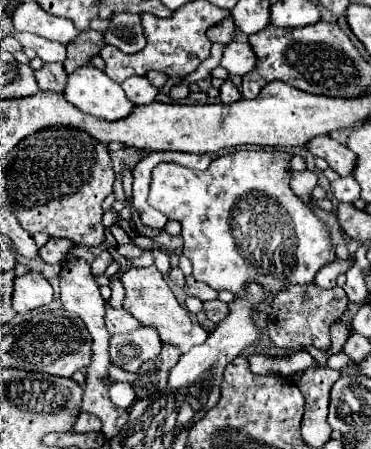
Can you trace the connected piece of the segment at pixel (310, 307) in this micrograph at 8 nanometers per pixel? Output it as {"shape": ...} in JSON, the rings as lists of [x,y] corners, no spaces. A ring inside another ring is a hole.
{"shape":[[[314,284],[288,286],[280,294],[276,294],[272,302],[272,312],[268,316],[268,336],[276,346],[282,346],[286,350],[298,350],[306,346],[326,350],[330,346],[330,326],[346,310],[346,306],[348,298],[340,286],[332,290],[320,290]]]}

